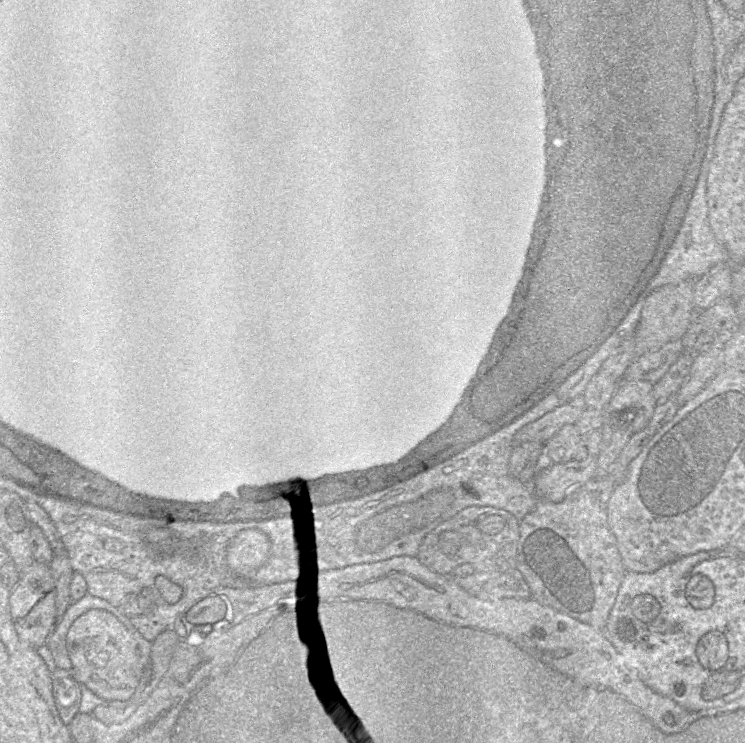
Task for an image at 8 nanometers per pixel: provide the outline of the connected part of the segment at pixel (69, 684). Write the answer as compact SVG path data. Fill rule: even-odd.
M47 641L37 649L37 652L51 671L55 705L62 722L69 726L75 715L79 713L81 703L79 683L74 677L73 670L56 667Z

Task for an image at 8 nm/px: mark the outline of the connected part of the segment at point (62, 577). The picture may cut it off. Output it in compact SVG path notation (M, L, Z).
M53 554L52 561L49 563L49 568L55 584L55 606L58 622L58 619L64 615L71 603L70 582L74 571L71 567L69 558L65 554Z

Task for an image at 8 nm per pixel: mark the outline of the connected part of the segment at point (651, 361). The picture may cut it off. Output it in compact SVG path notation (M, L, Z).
M681 340L670 342L655 351L637 356L623 378L648 381L655 385L683 353Z

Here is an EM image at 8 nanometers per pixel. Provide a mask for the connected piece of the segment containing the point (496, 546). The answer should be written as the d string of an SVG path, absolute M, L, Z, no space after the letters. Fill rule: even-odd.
M470 506L426 535L417 557L425 566L442 575L453 575L457 567L466 563L472 564L476 571L506 571L516 568L519 539L520 519L511 512L493 506Z

